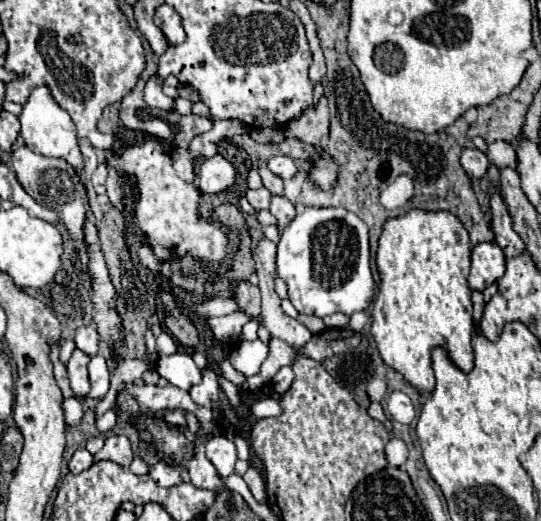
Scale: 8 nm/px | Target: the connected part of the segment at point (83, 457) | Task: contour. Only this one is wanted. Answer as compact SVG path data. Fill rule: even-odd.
M77 449L75 455L73 455L71 461L69 461L69 471L77 475L77 473L89 469L91 465L93 465L93 455L91 455L87 449Z

